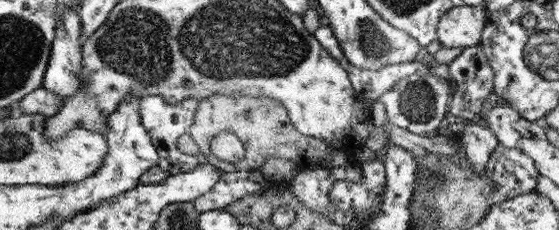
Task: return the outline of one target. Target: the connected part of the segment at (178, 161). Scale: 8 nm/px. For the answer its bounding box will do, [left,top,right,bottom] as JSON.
[140,95,201,175]

